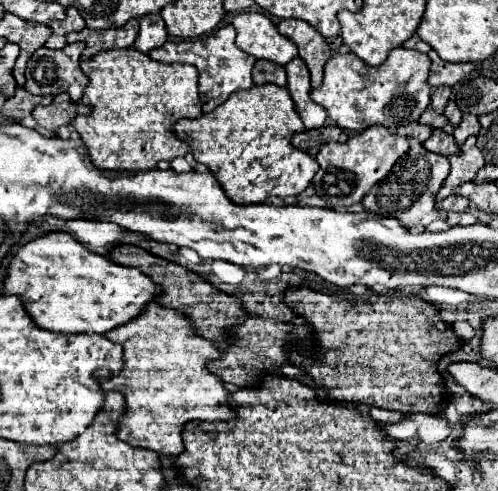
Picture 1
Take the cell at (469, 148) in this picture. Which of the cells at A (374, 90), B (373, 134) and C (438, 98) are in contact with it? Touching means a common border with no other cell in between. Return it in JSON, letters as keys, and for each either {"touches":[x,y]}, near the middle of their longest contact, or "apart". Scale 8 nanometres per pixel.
{"A":"apart","B":"apart","C":"apart"}

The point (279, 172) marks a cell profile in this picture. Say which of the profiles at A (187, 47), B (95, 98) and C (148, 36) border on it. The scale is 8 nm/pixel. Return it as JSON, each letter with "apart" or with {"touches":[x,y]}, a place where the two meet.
{"A":{"touches":[227,98]},"B":{"touches":[178,136]},"C":"apart"}

